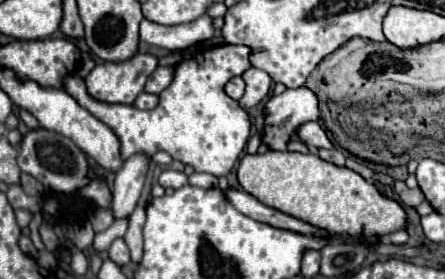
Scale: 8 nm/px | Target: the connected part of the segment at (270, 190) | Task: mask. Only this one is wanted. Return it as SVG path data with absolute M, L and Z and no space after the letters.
M278 150L244 154L236 174L242 190L252 194L262 204L334 234L386 236L406 224L406 212L398 202L384 198L354 170L334 166L316 154L304 156L300 152Z

